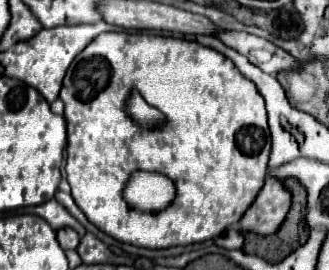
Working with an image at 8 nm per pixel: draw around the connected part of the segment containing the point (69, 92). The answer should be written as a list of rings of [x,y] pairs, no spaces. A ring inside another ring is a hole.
[[[102,33],[90,41],[90,45],[76,55],[74,63],[68,67],[60,99],[64,101],[64,119],[68,129],[64,169],[72,187],[72,197],[90,223],[122,243],[162,249],[174,247],[174,243],[192,245],[214,239],[242,219],[264,185],[270,155],[270,131],[264,99],[258,95],[254,83],[250,83],[230,59],[196,41],[148,33]],[[132,87],[140,91],[148,105],[164,113],[164,127],[142,131],[140,127],[134,127],[134,123],[128,123],[124,101]],[[134,171],[156,171],[166,175],[176,187],[174,201],[158,213],[132,209],[124,201],[122,193]]]

